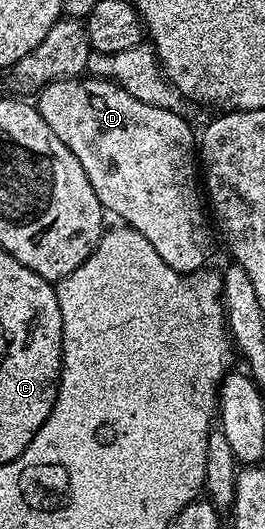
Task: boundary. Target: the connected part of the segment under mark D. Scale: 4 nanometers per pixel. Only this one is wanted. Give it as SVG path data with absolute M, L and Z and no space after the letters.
M90 76L52 82L37 99L36 110L85 169L103 208L141 232L174 271L198 273L213 252L215 232L197 184L195 135L182 113L141 102L120 85Z

